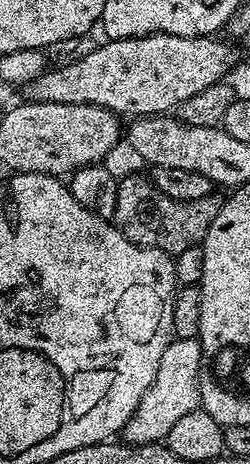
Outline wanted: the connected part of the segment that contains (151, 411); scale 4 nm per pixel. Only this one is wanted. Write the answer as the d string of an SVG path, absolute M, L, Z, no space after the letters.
M176 337L162 351L162 361L158 363L158 373L154 375L154 381L142 395L142 403L130 415L130 419L124 425L122 437L129 445L155 445L163 442L168 436L170 427L182 419L182 415L190 415L200 404L198 395L198 383L202 376L200 370L200 357L202 350L197 338L182 339Z

